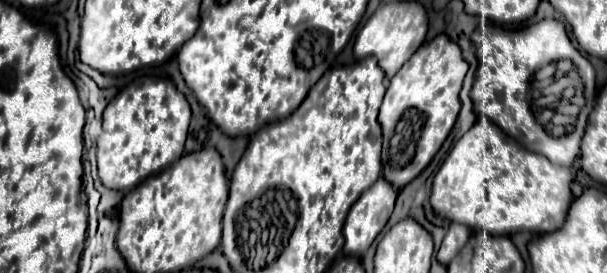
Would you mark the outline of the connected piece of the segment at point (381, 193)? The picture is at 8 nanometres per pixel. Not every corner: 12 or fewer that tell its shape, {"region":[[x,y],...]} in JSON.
{"region":[[383,176],[345,220],[343,254],[365,254],[393,212],[397,190]]}

